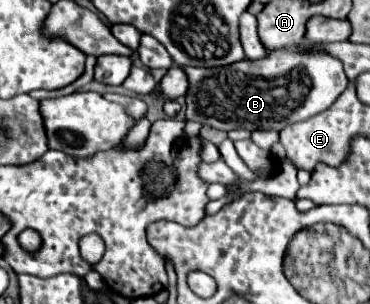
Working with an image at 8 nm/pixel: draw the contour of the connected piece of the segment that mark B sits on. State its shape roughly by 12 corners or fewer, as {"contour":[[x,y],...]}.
{"contour":[[281,49],[189,73],[187,119],[305,121],[347,87],[329,53]]}

